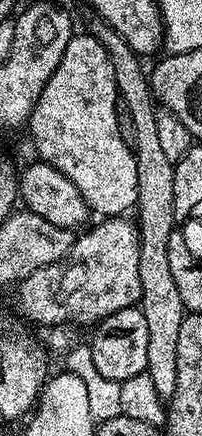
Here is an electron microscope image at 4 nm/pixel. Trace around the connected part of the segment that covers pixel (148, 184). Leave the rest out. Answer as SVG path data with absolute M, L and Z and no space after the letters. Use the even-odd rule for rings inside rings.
M92 17L86 27L87 34L99 41L102 49L114 65L114 81L119 102L128 110L128 119L132 122L130 146L136 152L138 165L138 201L134 208L134 222L140 232L140 252L138 253L138 277L142 281L139 309L146 317L146 365L150 381L154 381L158 393L164 400L171 400L178 385L178 329L186 316L182 297L174 285L174 276L170 273L170 264L166 249L170 246L170 233L177 230L178 220L174 213L174 173L175 166L166 157L158 138L156 113L158 104L152 93L152 84L137 55L130 45L116 30L99 17Z

